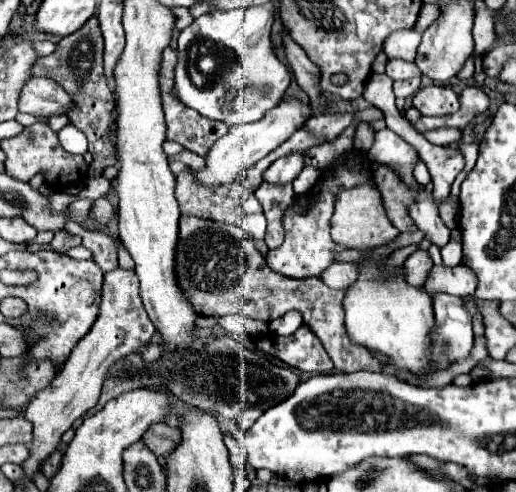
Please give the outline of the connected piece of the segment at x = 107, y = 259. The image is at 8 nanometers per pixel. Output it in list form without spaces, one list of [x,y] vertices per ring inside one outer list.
[[[83,232],[83,246],[93,252],[95,264],[103,272],[111,272],[117,268],[117,252],[119,252],[119,240],[111,238],[105,232]]]

